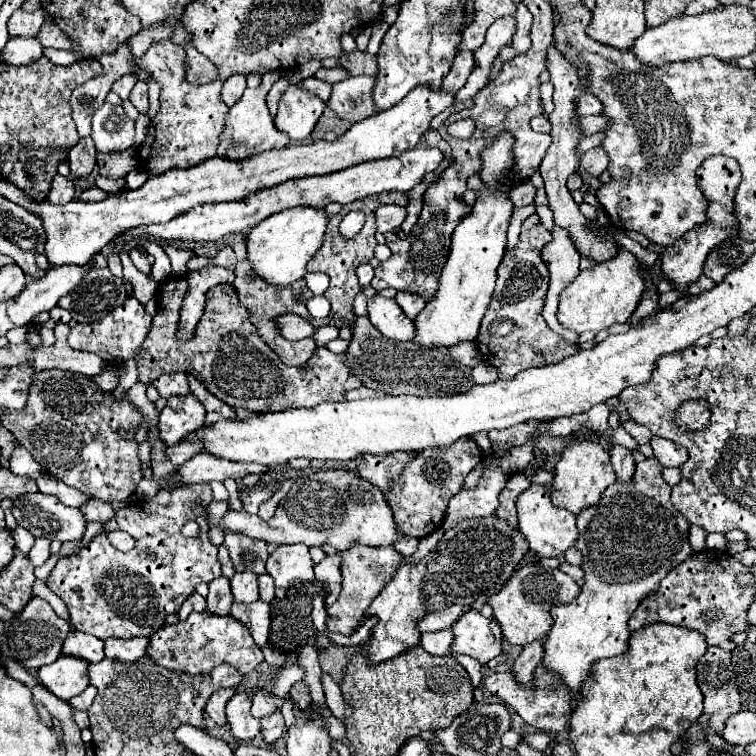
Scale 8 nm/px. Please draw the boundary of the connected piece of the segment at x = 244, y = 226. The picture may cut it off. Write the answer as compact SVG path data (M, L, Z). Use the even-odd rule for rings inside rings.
M413 148L403 152L401 156L383 158L375 162L363 162L351 168L345 168L343 172L331 172L323 176L307 176L299 180L287 180L283 184L277 184L275 188L261 188L259 192L253 192L251 196L227 204L203 204L199 208L191 208L191 212L177 216L175 220L167 224L153 224L153 226L139 226L121 236L121 244L135 238L135 236L153 236L159 240L185 240L185 242L209 242L209 240L221 240L227 234L237 234L243 230L251 230L261 220L269 218L271 214L277 214L287 208L295 206L311 206L311 208L325 208L331 202L337 202L341 206L351 204L355 200L361 200L365 196L373 196L379 192L399 190L409 192L417 182L423 180L425 174L435 172L443 160L441 150L437 148Z

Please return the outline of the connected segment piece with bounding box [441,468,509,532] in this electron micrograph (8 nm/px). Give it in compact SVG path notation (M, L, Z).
M489 468L483 472L477 488L461 490L457 496L451 498L445 520L441 530L447 532L459 524L459 520L475 518L475 516L491 516L499 506L499 492L507 482L507 474L499 468Z

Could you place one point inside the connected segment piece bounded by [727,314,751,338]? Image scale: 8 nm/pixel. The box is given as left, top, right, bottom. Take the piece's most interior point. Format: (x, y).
(737, 327)

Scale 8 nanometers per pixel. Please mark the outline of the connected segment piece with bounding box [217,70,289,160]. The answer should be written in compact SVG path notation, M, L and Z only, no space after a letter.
M281 70L265 72L261 76L261 84L255 90L245 90L243 98L235 106L229 108L227 120L225 120L225 132L223 132L219 150L217 150L219 156L241 160L241 158L247 158L247 156L253 156L265 150L273 150L273 148L283 148L289 144L289 138L275 128L273 118L269 116L269 110L265 104L265 96L279 76L281 76Z

